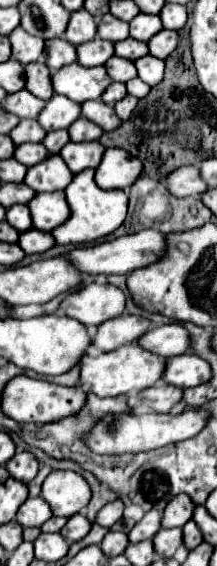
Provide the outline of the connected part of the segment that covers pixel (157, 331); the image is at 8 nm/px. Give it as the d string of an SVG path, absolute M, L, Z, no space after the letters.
M164 324L152 328L144 338L138 342L140 346L146 346L146 350L152 350L160 358L172 358L190 352L190 332L182 324Z

